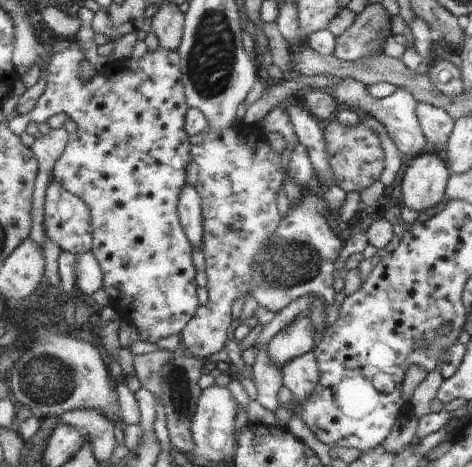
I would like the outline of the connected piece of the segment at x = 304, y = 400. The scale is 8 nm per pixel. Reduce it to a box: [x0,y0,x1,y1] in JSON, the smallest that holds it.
[282,352,320,404]

